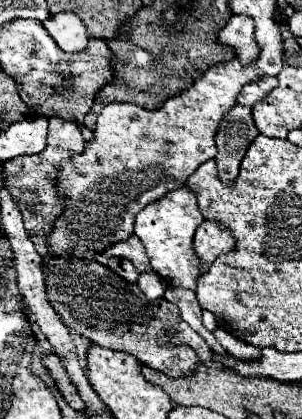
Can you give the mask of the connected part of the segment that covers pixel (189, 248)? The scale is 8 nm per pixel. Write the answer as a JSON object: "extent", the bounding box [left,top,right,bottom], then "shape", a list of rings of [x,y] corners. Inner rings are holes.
{"extent":[134,185,204,291],"shape":[[[182,185],[174,193],[166,193],[160,201],[148,203],[138,213],[134,233],[142,239],[146,253],[152,261],[152,267],[168,285],[176,285],[192,291],[196,289],[196,279],[200,275],[200,269],[198,269],[198,259],[192,245],[192,237],[202,221],[204,217],[198,209],[196,193],[188,185]]]}

